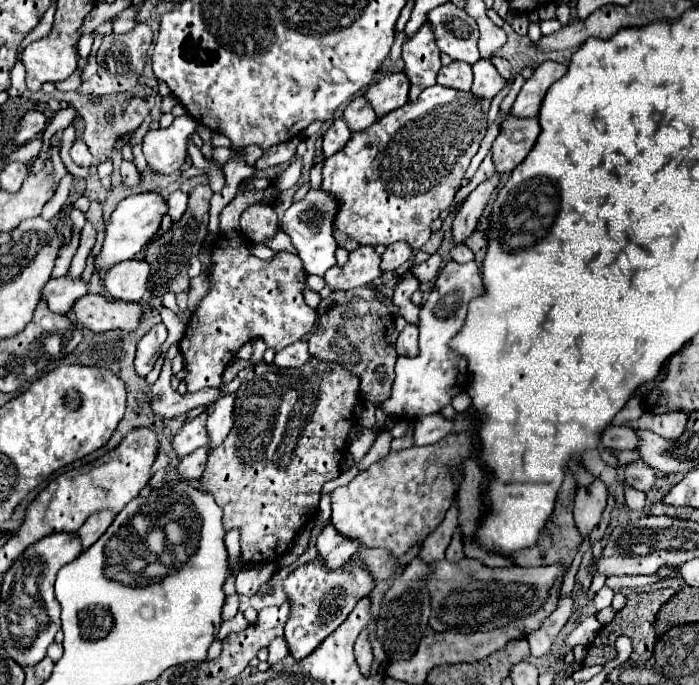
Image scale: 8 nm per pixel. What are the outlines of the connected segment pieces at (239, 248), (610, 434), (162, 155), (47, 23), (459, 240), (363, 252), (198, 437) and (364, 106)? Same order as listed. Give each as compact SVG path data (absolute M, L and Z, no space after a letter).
M236 235L232 239L220 237L212 247L212 261L214 269L210 273L210 293L194 311L186 335L178 343L184 357L184 383L188 385L190 393L204 387L220 387L226 365L236 357L236 351L244 343L252 339L262 339L270 349L282 351L284 347L308 335L316 325L316 311L304 303L304 273L270 273L270 261L262 261L248 253L248 243L244 235Z
M610 425L606 431L604 431L604 437L602 437L602 445L604 447L610 447L610 449L636 449L640 445L640 437L638 437L638 431L634 427L616 427L616 425Z
M180 115L168 129L148 131L144 137L144 157L150 171L170 175L178 171L186 159L186 139L196 131L190 115Z
M54 1L42 16L40 23L31 32L29 32L28 35L26 35L25 38L23 39L20 45L21 50L19 50L17 53L17 58L21 59L23 50L30 43L32 43L32 41L36 41L48 35L54 22L54 14L56 8L57 8L56 1Z
M494 175L492 179L480 183L466 197L466 201L462 203L460 211L454 215L454 221L452 221L452 243L454 245L462 245L474 233L478 217L480 217L484 205L488 203L492 191L496 189L496 185L498 185L498 175Z
M358 247L350 253L350 259L346 265L338 267L334 265L330 271L326 271L324 279L330 289L350 291L362 285L372 283L382 275L380 267L380 255L374 251L374 247Z
M200 413L196 419L186 423L174 437L172 437L172 449L176 451L176 457L182 459L190 453L194 453L198 447L206 445L206 413Z
M364 97L352 99L344 111L344 121L352 133L360 133L360 131L368 129L370 123L374 123L374 119L376 119L374 109L366 103Z

